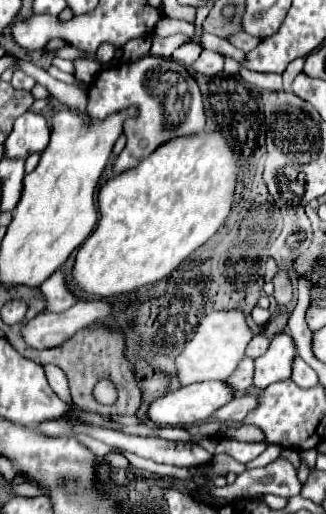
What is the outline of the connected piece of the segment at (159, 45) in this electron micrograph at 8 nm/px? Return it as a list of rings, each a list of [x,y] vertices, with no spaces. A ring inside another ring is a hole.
[[[174,34],[174,36],[166,36],[166,38],[160,38],[156,36],[154,42],[152,42],[152,54],[154,56],[160,56],[160,58],[170,58],[172,52],[182,46],[184,42],[190,42],[190,36],[186,34]]]

